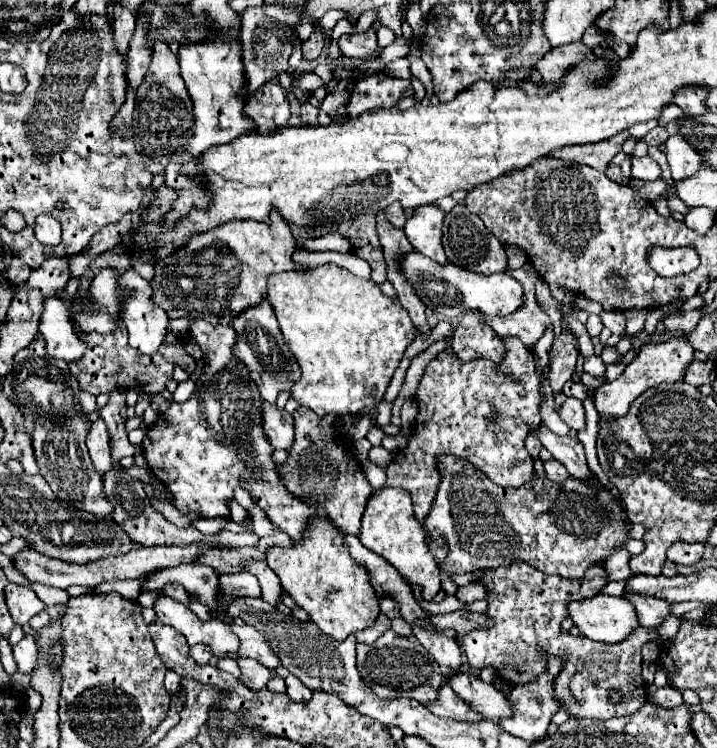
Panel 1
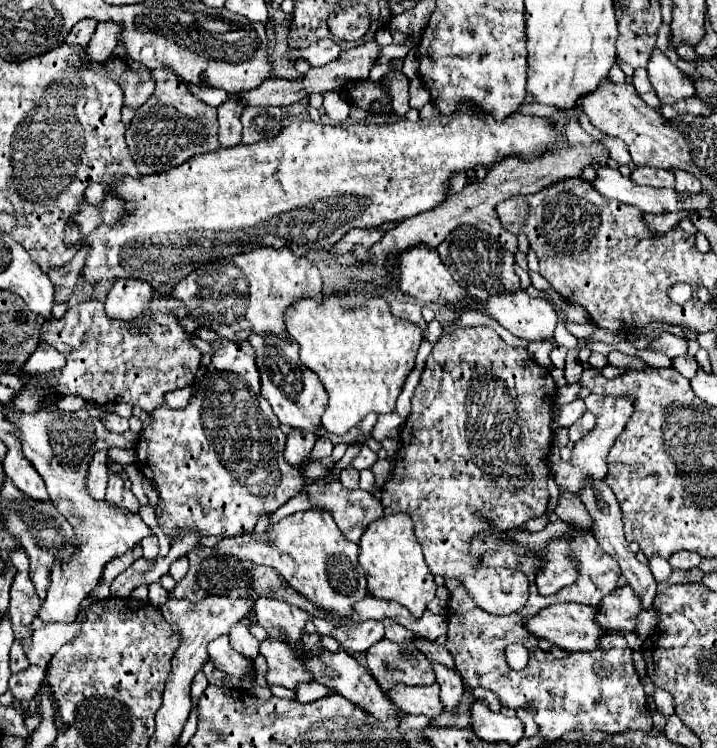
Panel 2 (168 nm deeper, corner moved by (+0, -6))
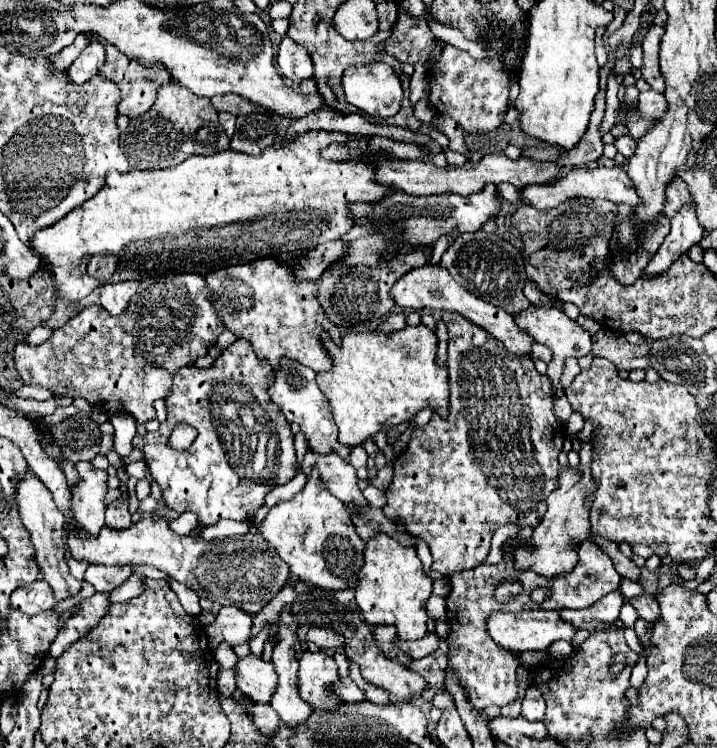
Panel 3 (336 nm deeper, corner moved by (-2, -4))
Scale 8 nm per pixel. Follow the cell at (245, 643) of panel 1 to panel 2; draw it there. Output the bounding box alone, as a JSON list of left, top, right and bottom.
[261,638,313,690]

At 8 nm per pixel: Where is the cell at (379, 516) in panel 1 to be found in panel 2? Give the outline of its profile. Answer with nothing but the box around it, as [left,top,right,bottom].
[359,514,437,618]

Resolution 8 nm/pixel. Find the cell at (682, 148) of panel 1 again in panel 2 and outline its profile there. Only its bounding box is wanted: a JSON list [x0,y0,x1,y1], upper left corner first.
[675,172,701,194]

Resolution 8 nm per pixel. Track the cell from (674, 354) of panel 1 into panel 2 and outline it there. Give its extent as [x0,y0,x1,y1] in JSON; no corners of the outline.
[551,394,633,496]

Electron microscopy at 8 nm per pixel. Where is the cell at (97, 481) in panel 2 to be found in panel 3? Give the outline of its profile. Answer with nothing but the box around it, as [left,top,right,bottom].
[73,462,107,534]

